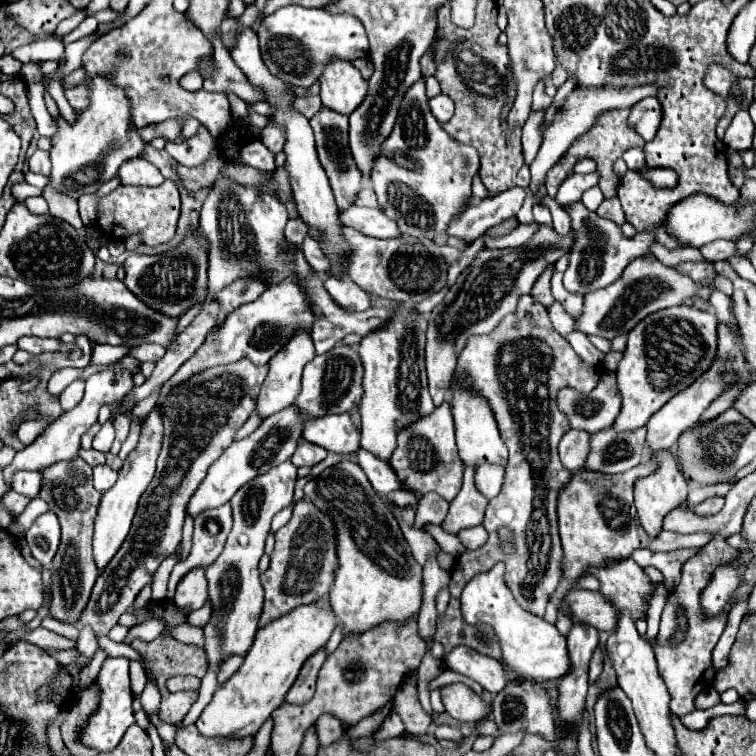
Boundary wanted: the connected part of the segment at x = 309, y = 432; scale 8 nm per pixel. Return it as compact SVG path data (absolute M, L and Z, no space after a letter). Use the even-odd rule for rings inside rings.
M349 413L327 415L325 419L313 419L313 423L305 423L305 439L331 453L355 455L359 449L359 437L361 433L351 421Z

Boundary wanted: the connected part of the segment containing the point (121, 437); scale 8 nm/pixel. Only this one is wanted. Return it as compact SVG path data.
M119 415L119 417L115 417L115 421L113 421L113 427L115 427L115 431L117 431L117 437L115 437L115 441L113 441L113 447L111 447L111 453L113 455L117 455L119 453L119 449L121 449L121 443L127 439L127 433L129 433L129 417L127 415Z

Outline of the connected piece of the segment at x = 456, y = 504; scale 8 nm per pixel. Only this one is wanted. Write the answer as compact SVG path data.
M463 465L463 487L453 499L449 513L441 525L447 533L457 535L461 529L483 523L489 501L475 487L475 469L477 465Z

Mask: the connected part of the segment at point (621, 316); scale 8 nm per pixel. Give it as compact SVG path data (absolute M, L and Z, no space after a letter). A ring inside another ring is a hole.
M649 255L649 259L637 257L635 261L629 263L629 267L625 267L617 283L611 283L609 287L605 287L605 291L593 291L583 297L583 313L575 319L575 331L581 331L585 335L599 335L605 339L613 339L617 335L629 333L649 313L661 311L665 307L681 305L683 299L687 297L693 297L693 299L701 297L707 301L715 289L721 289L727 295L733 293L733 285L727 277L717 275L713 285L699 287L689 277L677 273L673 267L661 265L653 255Z

